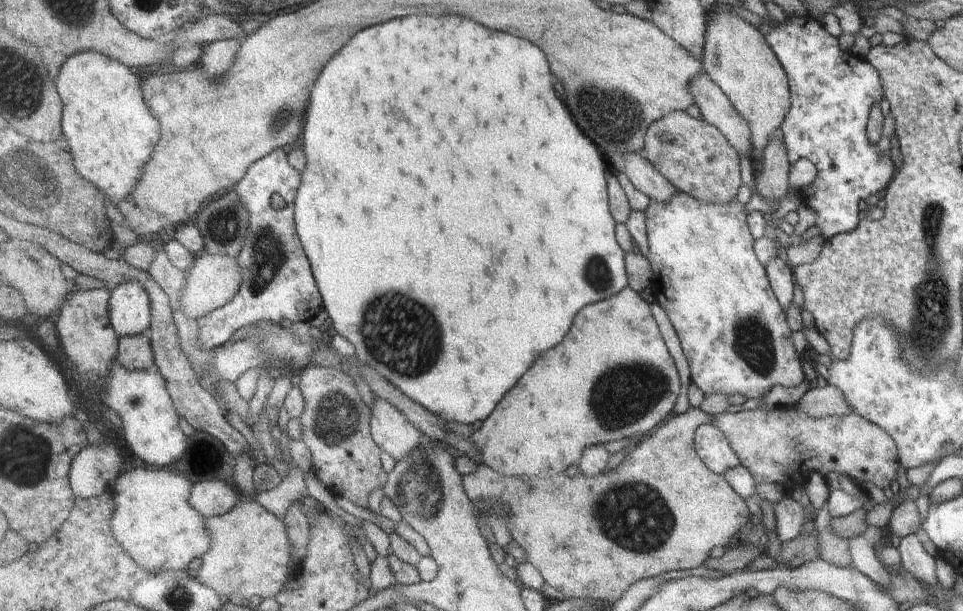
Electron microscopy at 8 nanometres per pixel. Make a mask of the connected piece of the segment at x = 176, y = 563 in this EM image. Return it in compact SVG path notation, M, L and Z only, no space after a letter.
M146 465L124 471L116 480L114 492L111 494L115 505L110 520L112 531L135 562L149 573L186 571L193 558L201 558L209 550L210 536L206 529L206 518L189 502L192 486L183 474L169 472L167 468Z

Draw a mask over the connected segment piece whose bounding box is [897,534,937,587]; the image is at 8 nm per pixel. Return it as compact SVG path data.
M916 534L904 536L897 544L897 552L899 552L902 568L915 579L929 587L933 587L937 583L934 559L921 547L921 542Z

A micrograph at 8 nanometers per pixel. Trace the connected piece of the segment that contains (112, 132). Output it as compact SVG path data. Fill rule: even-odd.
M82 51L65 62L65 70L61 70L57 88L61 90L61 98L65 98L65 136L71 144L71 154L75 158L79 174L93 183L100 190L105 202L108 201L115 208L131 201L146 165L152 160L161 140L161 124L159 119L151 116L152 111L143 100L139 78L125 63L117 59L97 51Z

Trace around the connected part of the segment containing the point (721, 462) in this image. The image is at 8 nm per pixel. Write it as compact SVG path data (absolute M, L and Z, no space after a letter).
M713 423L701 425L697 429L695 443L701 460L715 474L724 475L728 470L742 464L739 455L732 449L729 439Z

